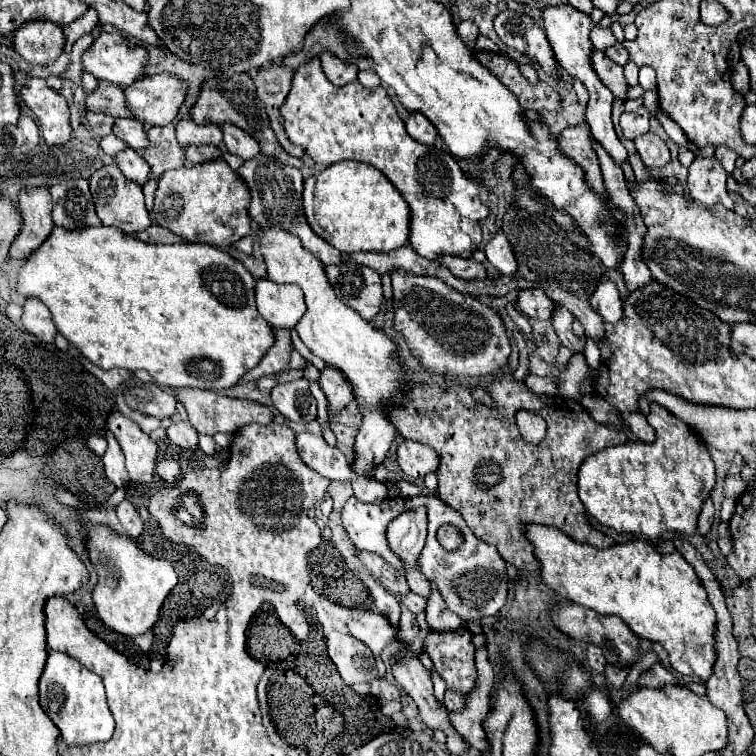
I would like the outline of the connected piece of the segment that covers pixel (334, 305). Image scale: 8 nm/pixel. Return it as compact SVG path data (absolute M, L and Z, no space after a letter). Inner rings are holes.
M269 228L261 230L259 238L261 238L261 252L267 262L267 276L281 284L297 284L305 294L307 312L295 326L301 340L305 342L307 348L313 350L313 354L323 358L327 364L339 368L353 386L355 400L359 402L363 414L363 424L355 438L351 466L355 474L373 478L375 468L383 464L389 446L397 436L397 430L383 416L383 406L387 402L401 402L401 394L407 388L407 378L403 376L399 364L393 360L395 344L389 336L373 328L373 324L363 320L355 310L347 308L343 302L337 300L333 288L327 282L323 264L301 246L297 236L285 230Z

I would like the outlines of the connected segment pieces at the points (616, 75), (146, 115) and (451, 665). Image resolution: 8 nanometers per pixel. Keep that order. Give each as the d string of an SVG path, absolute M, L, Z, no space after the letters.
M593 50L591 62L593 62L595 74L615 94L615 98L625 100L627 82L625 82L625 76L623 76L623 68L617 66L615 62L609 62L609 58L605 58L605 52L599 52L599 50Z
M145 76L125 88L127 108L143 124L165 126L175 118L185 90L185 84L175 76Z
M461 626L455 634L429 632L423 646L433 660L433 670L439 672L449 690L469 692L475 686L475 648L471 644L471 632L467 628Z

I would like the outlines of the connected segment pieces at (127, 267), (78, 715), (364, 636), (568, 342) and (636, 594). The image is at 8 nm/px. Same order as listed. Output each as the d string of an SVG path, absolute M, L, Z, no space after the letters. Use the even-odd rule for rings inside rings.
M55 226L53 232L49 234L49 238L37 248L33 250L33 254L29 254L23 260L23 266L19 268L17 274L17 292L25 298L39 298L53 314L53 320L59 328L59 332L69 340L69 344L81 354L85 356L89 362L93 362L95 366L103 368L103 370L111 370L111 368L123 368L129 372L135 370L147 370L155 384L163 386L163 388L201 388L201 390L211 390L211 392L219 392L225 388L231 388L239 382L239 378L251 370L259 358L267 352L267 348L273 344L273 328L261 318L261 314L255 308L255 298L253 298L253 286L255 286L255 278L251 282L251 274L245 274L245 268L241 262L237 262L235 258L231 258L225 250L213 248L209 244L147 244L141 242L133 236L127 236L121 230L115 228L107 228L107 226L89 226L85 230L65 230L61 226Z
M49 650L45 670L39 678L39 700L45 714L59 728L63 742L69 746L107 742L113 736L115 722L105 702L105 688L101 678L65 652Z
M365 612L361 616L355 616L349 622L349 632L371 648L376 659L378 676L384 677L386 666L380 658L380 652L387 644L395 642L395 630L393 630L393 626L389 626L387 618L381 614Z
M555 304L553 314L551 314L551 324L553 324L553 330L557 332L561 344L567 346L571 352L583 352L585 340L579 340L579 338L573 336L573 330L571 330L573 320L575 318L573 318L571 312L567 312L565 308L561 308L561 304Z
M537 524L525 526L525 536L533 542L545 586L599 614L615 614L637 636L659 642L669 652L671 666L679 674L697 676L703 682L711 676L715 664L715 610L707 600L701 580L681 552L659 554L645 540L631 540L599 550L573 542L561 530Z

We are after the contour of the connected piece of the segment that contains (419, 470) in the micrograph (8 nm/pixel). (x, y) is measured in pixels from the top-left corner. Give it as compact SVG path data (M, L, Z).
M403 440L397 448L397 462L409 478L423 478L425 474L435 472L435 468L439 466L439 456L425 444Z

